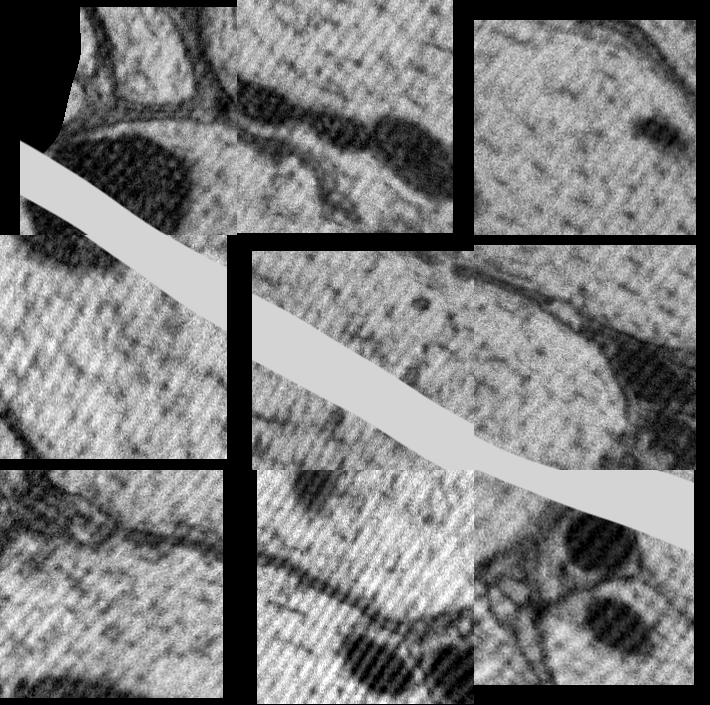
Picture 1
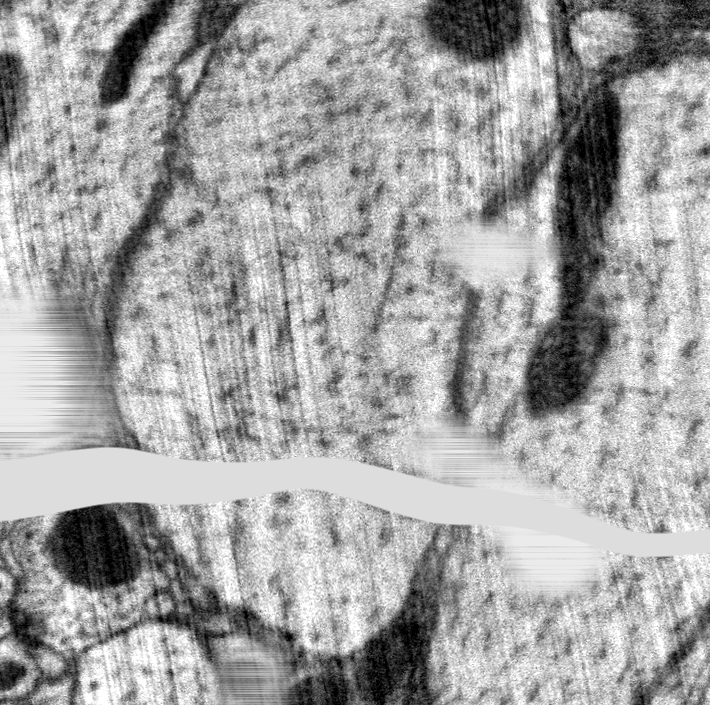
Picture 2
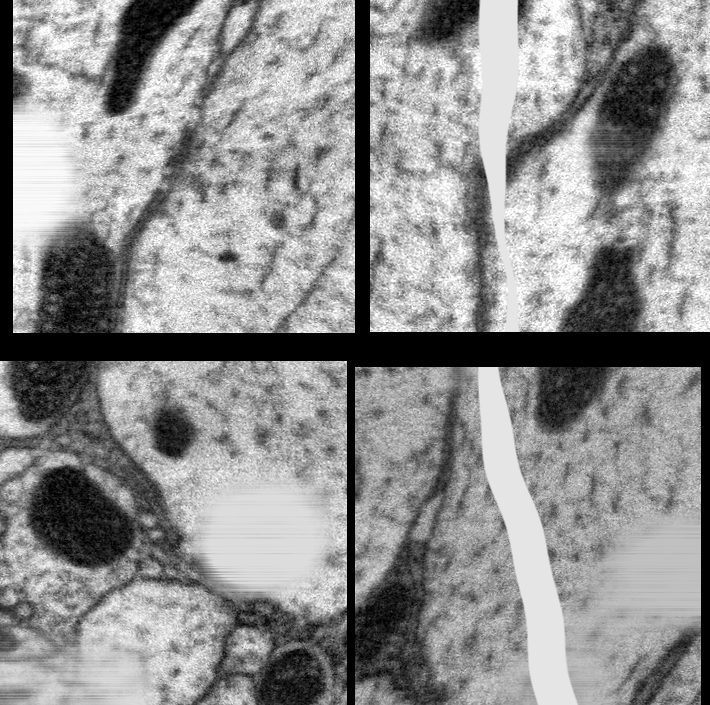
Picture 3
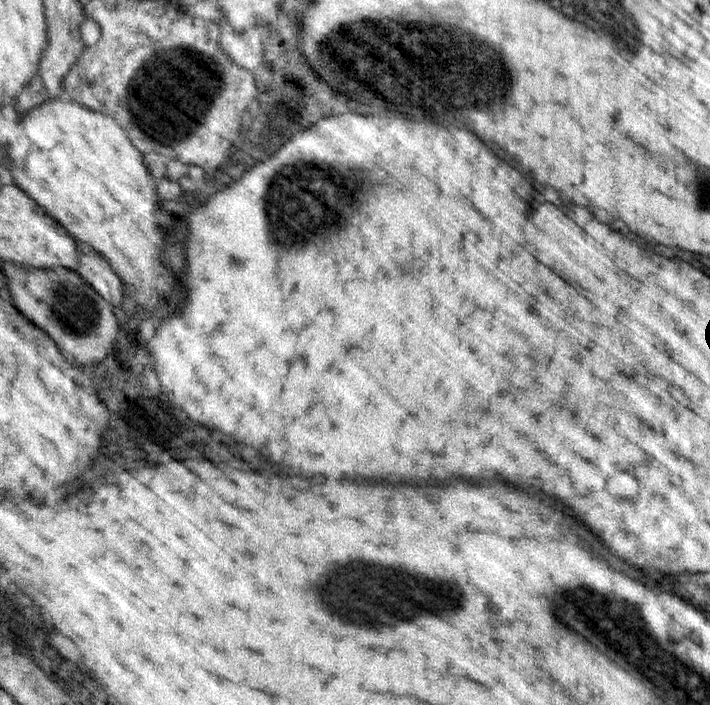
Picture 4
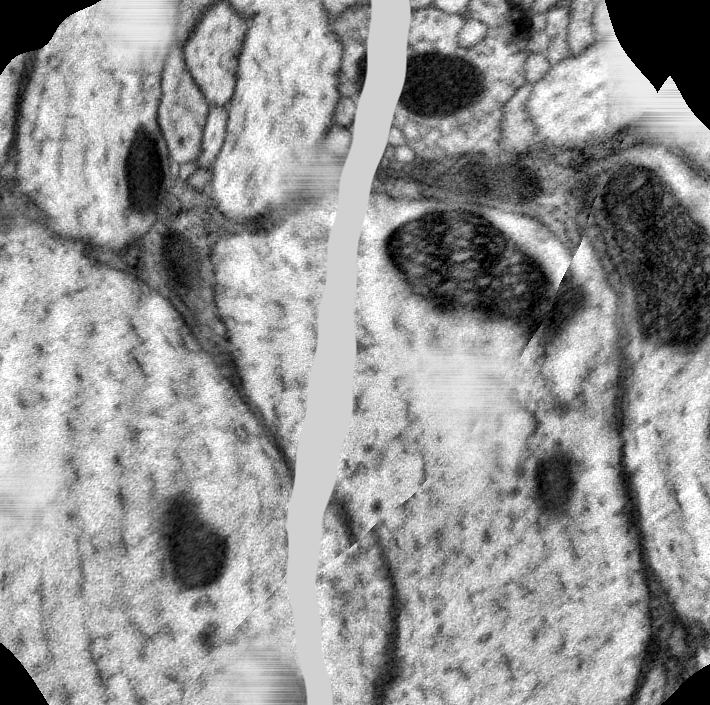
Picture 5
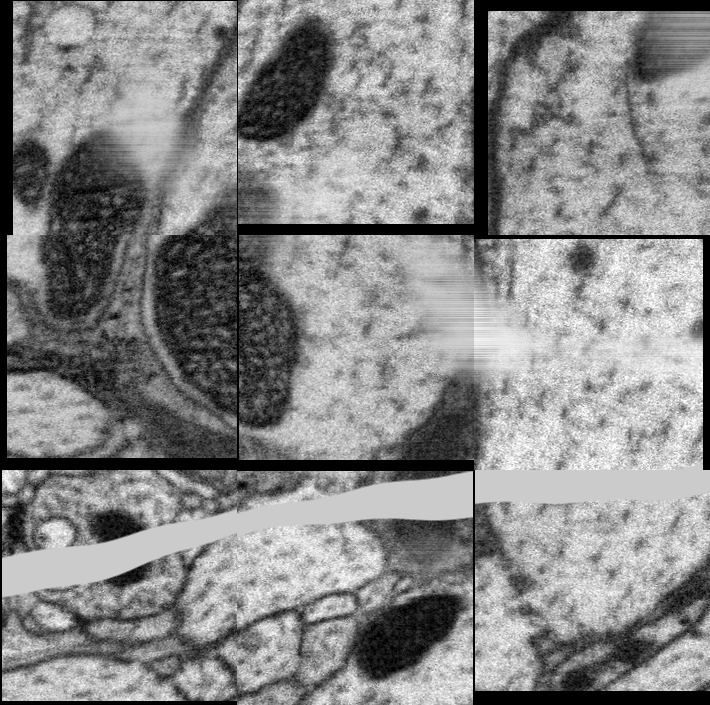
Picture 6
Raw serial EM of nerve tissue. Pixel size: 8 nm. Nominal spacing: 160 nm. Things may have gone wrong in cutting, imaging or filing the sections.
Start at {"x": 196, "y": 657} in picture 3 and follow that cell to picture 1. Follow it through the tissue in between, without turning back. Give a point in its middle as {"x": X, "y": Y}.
{"x": 637, "y": 669}

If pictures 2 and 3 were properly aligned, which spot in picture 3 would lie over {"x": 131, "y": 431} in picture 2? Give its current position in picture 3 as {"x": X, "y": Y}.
{"x": 108, "y": 452}

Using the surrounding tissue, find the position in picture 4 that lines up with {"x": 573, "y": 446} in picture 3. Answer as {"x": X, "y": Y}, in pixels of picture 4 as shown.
{"x": 267, "y": 593}

